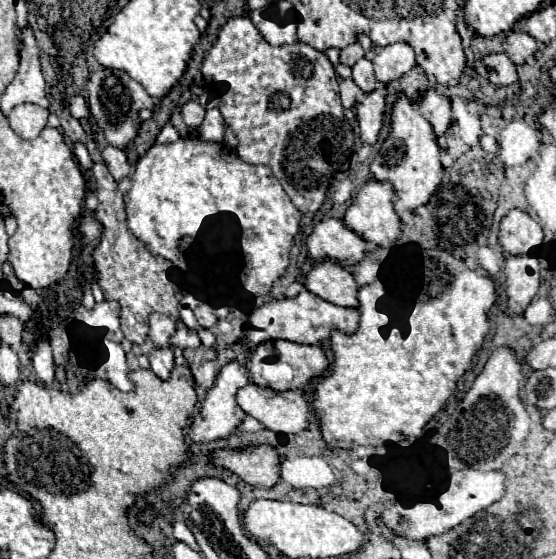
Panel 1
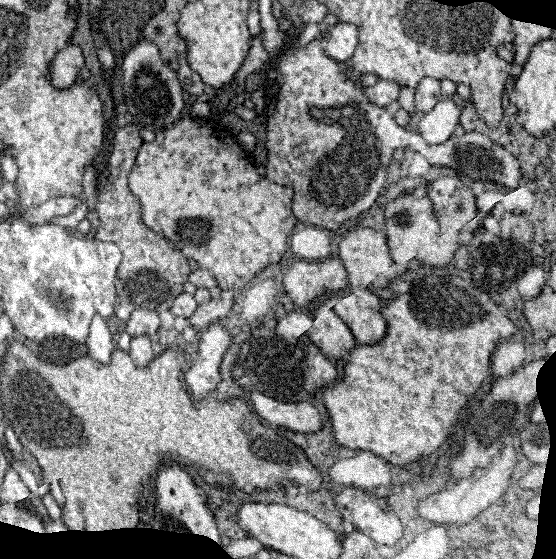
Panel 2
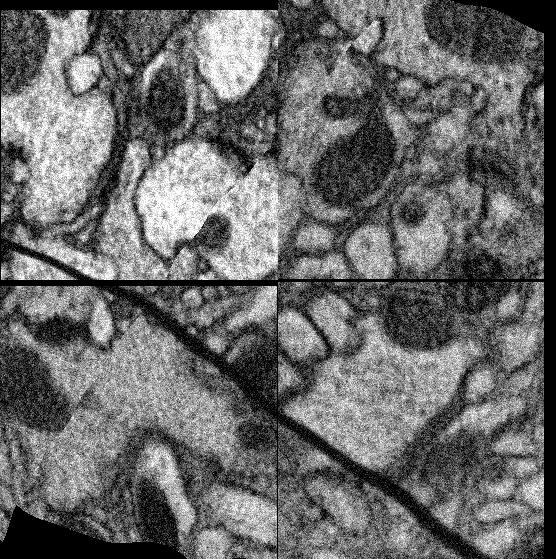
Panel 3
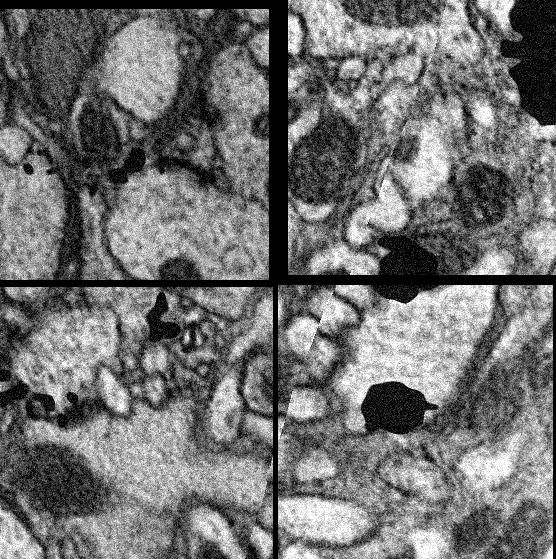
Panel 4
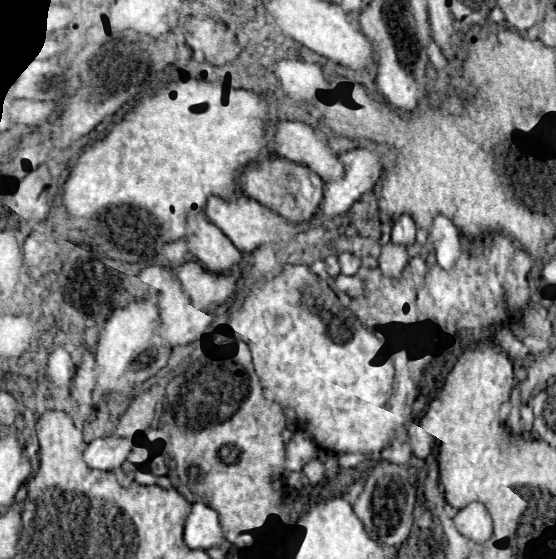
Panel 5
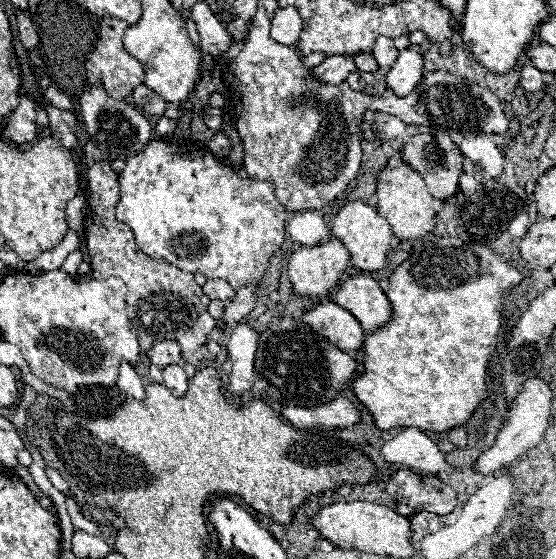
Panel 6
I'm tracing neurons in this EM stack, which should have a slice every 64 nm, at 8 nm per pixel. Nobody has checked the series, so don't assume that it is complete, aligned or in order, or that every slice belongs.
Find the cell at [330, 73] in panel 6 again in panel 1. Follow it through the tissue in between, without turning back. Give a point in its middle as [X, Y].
[355, 52]

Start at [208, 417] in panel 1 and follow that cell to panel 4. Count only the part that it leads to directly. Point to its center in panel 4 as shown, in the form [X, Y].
[221, 422]

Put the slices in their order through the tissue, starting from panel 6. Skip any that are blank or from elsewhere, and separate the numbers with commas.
6, 2, 3, 4, 5, 1

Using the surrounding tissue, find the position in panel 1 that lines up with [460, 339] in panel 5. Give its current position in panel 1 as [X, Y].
[73, 281]

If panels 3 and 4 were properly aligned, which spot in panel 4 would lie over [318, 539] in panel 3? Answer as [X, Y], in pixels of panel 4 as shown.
[412, 519]

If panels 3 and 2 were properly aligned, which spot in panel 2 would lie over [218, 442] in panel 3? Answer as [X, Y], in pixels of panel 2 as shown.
[230, 458]

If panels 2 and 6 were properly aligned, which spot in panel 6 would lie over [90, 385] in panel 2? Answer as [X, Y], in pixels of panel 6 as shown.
[131, 422]

